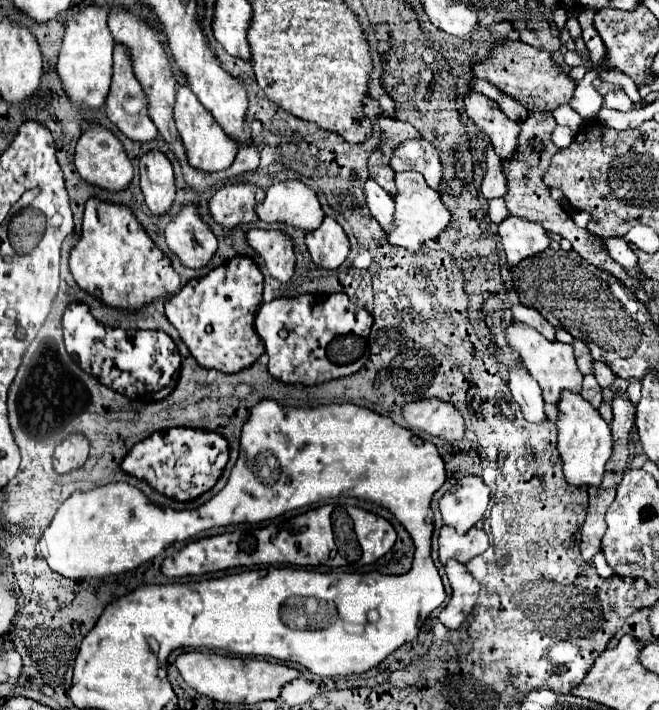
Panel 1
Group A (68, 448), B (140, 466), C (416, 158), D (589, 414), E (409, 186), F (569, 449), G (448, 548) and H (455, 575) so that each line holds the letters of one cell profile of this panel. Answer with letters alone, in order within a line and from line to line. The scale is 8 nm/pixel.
A
B
C
D F
E
G
H

